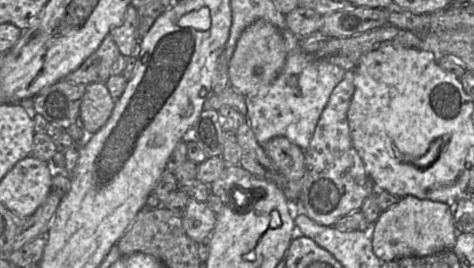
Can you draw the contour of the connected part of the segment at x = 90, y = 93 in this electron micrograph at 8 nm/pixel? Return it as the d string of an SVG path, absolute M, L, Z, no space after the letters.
M91 83L86 86L79 122L87 135L92 135L103 127L111 116L115 104L105 83Z

